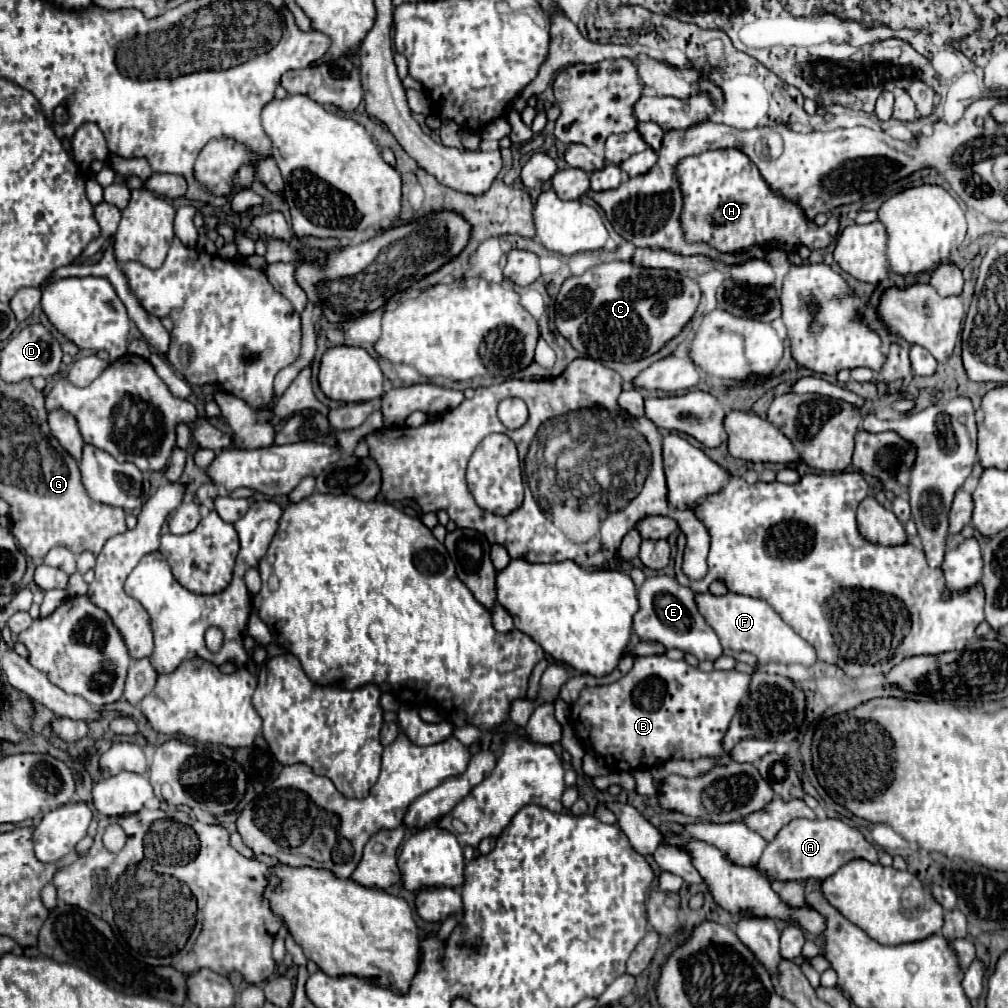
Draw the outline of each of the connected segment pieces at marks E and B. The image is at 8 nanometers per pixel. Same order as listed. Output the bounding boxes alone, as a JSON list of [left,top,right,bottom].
[[632,575,722,663],[570,655,750,771]]

